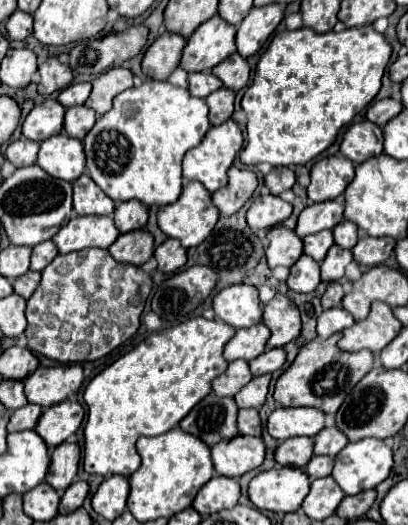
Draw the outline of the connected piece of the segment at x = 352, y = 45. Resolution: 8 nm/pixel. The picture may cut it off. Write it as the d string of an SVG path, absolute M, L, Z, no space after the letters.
M370 25L344 29L340 33L316 33L306 27L276 33L272 43L260 57L252 87L248 87L242 97L242 109L248 117L248 143L240 151L240 161L244 165L258 165L266 161L274 167L294 167L318 157L324 149L328 149L334 143L338 131L346 127L376 97L390 55L390 43L382 33L374 31L374 27Z

